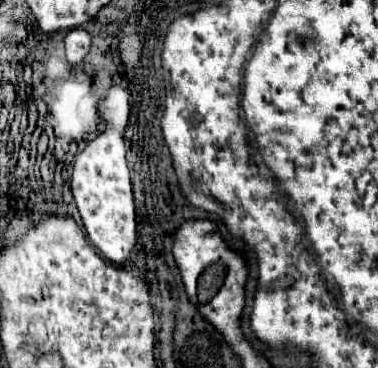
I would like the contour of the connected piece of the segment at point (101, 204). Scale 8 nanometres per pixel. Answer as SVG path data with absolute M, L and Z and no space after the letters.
M111 82L107 94L99 100L97 114L105 128L77 156L71 176L71 192L77 202L87 238L93 242L93 246L107 260L125 264L137 243L136 207L133 204L131 177L126 160L127 148L123 142L123 132L129 120L129 90L117 82Z

